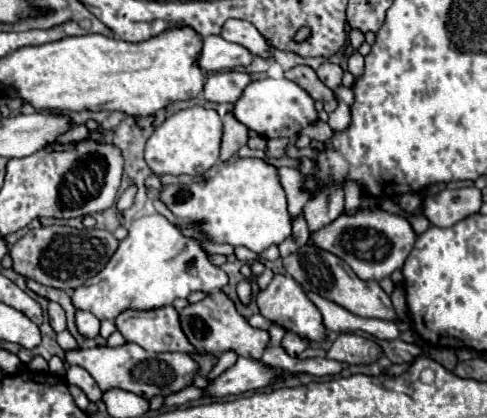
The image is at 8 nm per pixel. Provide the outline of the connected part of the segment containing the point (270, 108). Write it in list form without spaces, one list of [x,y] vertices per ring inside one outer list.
[[[284,77],[282,79],[252,81],[244,89],[240,99],[234,103],[234,117],[242,125],[246,125],[248,129],[252,129],[258,135],[262,135],[264,139],[288,137],[292,141],[296,141],[298,133],[304,127],[308,127],[310,123],[314,123],[318,119],[312,97],[302,87],[298,87],[296,83],[292,83],[292,81],[284,79]]]

